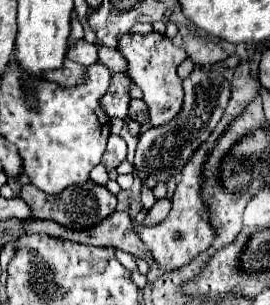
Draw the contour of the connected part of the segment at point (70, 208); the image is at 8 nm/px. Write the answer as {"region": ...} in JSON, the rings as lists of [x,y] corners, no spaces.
{"region":[[[85,181],[85,185],[71,185],[69,189],[65,189],[65,193],[59,193],[57,197],[53,197],[49,193],[43,193],[41,189],[37,189],[33,185],[23,185],[21,199],[31,207],[31,211],[33,211],[31,217],[57,221],[61,225],[71,225],[73,229],[91,227],[97,221],[111,215],[117,207],[117,197],[105,185],[97,185],[93,181]]]}

